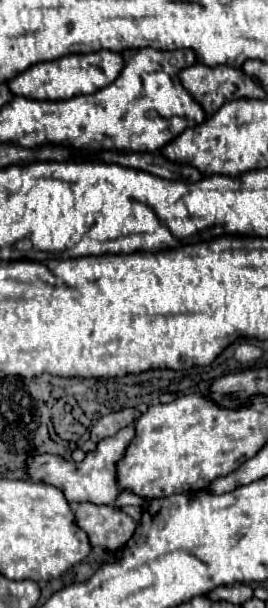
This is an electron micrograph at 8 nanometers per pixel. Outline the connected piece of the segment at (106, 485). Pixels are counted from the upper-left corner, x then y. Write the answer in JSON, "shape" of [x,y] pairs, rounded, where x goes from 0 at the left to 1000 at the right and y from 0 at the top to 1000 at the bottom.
{"shape":[[[481,699],[481,702],[451,706],[444,712],[429,712],[422,719],[399,719],[392,725],[377,725],[362,732],[362,738],[325,745],[325,752],[302,762],[243,758],[213,748],[116,752],[108,755],[108,781],[131,791],[160,791],[160,794],[183,794],[183,798],[228,804],[257,827],[347,824],[369,831],[377,827],[414,831],[414,827],[429,827],[429,821],[459,808],[437,791],[437,758],[451,758],[451,752],[466,752],[466,738],[481,735],[481,725],[496,725],[496,719],[504,719],[504,699]]]}

